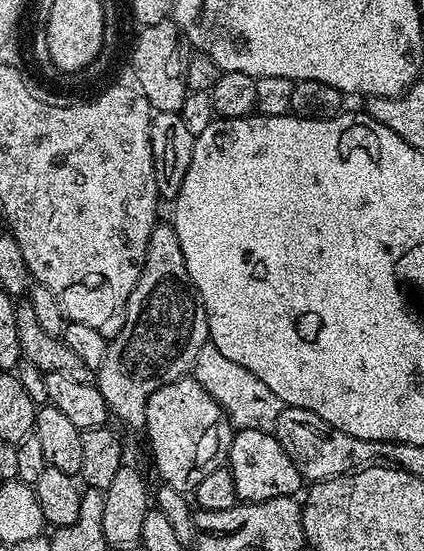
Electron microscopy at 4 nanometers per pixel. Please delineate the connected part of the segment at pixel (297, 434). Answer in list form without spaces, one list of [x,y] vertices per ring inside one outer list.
[[[282,407],[275,435],[283,450],[287,450],[287,458],[295,462],[299,474],[306,481],[334,480],[336,476],[346,476],[348,472],[362,467],[362,440],[343,434],[343,430],[335,430],[335,426],[323,422],[319,414],[311,414],[311,410]]]

